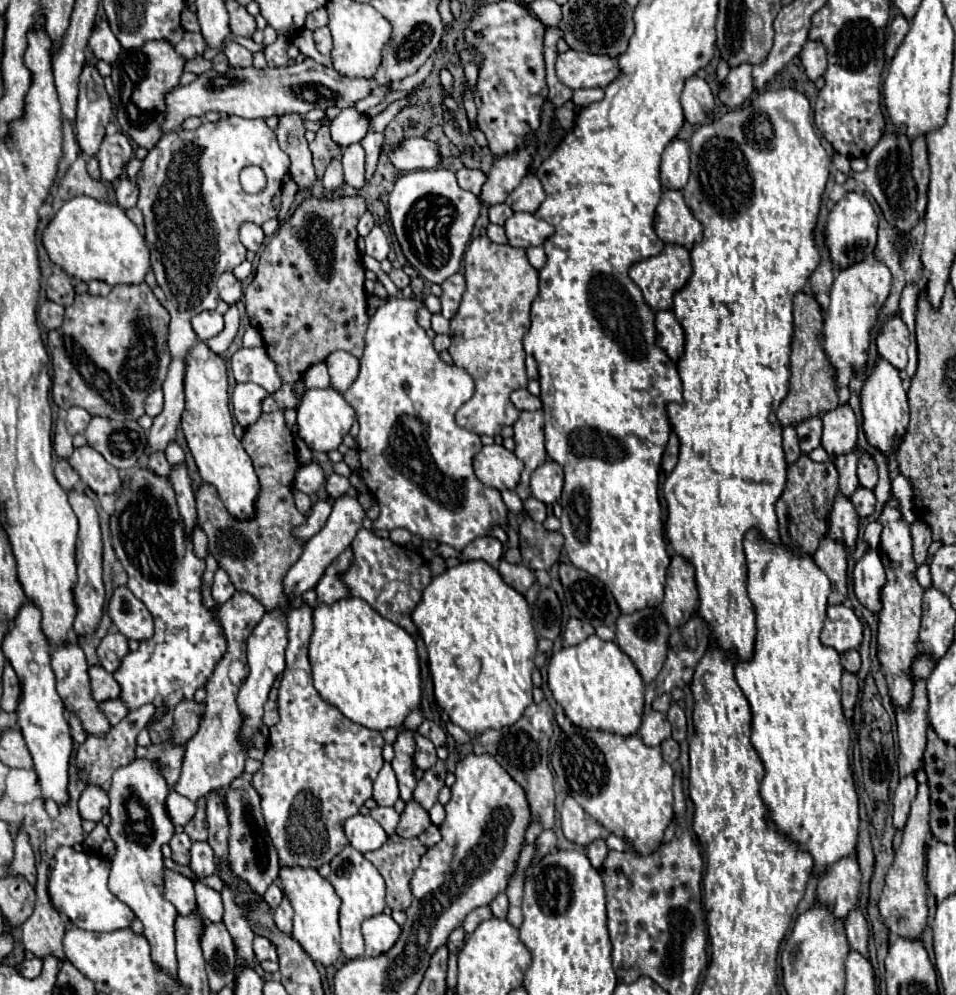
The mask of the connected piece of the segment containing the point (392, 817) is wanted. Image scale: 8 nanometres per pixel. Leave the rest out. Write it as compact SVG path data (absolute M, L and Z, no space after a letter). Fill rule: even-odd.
M377 807L371 811L371 817L379 821L379 825L385 829L388 836L395 833L395 827L399 823L399 813L393 807Z

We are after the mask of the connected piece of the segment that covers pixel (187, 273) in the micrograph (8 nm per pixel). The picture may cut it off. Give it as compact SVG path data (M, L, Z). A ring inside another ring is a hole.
M225 115L217 123L203 123L193 131L177 129L165 133L143 159L143 167L137 173L137 207L145 215L145 241L151 251L151 267L167 297L165 309L171 315L169 351L173 357L163 383L165 407L149 429L145 457L165 451L175 439L185 403L185 353L197 343L191 319L205 309L217 307L217 277L245 261L247 249L239 241L239 227L245 221L263 225L277 217L283 175L287 171L289 157L281 151L277 135L267 127L265 119L241 119L235 115ZM247 165L257 165L267 175L267 185L257 195L247 195L239 183L239 173Z

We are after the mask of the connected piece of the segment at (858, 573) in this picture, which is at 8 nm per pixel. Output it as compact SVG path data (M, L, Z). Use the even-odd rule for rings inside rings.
M867 549L865 555L855 563L853 589L859 603L873 613L881 609L881 601L877 597L877 593L881 591L881 585L885 585L885 571L879 559L879 553L873 549Z

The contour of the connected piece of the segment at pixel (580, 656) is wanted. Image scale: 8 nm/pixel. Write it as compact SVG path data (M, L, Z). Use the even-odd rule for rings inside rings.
M589 635L579 645L557 651L549 663L549 689L577 727L633 735L641 725L645 683L633 661L615 641L603 641L597 635Z

